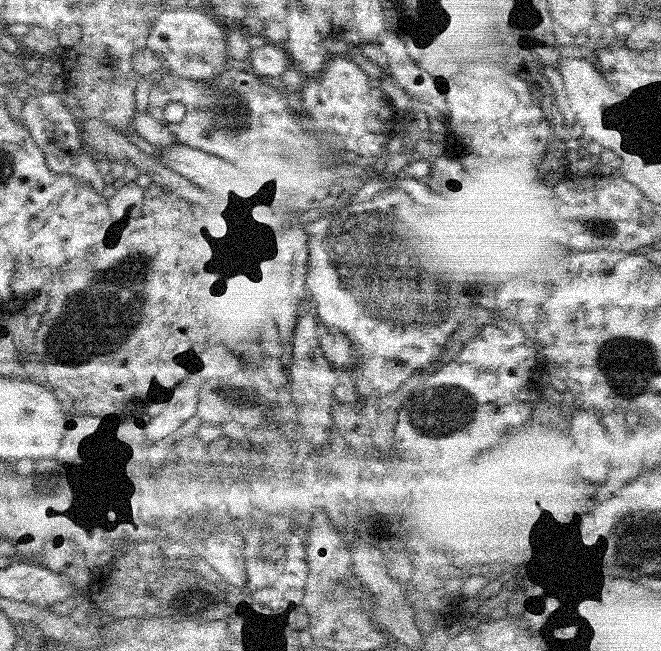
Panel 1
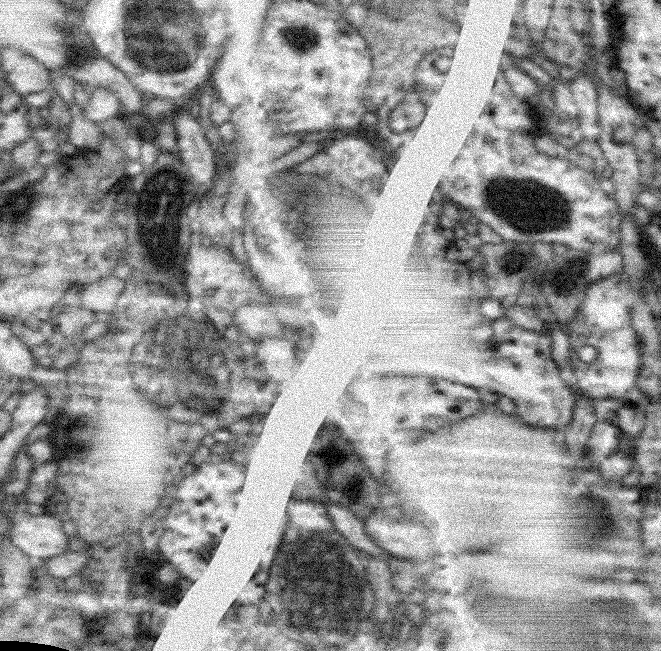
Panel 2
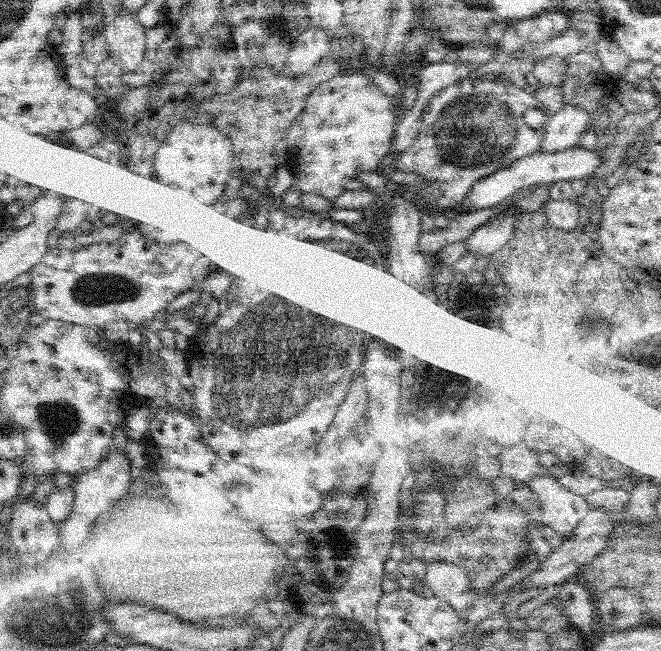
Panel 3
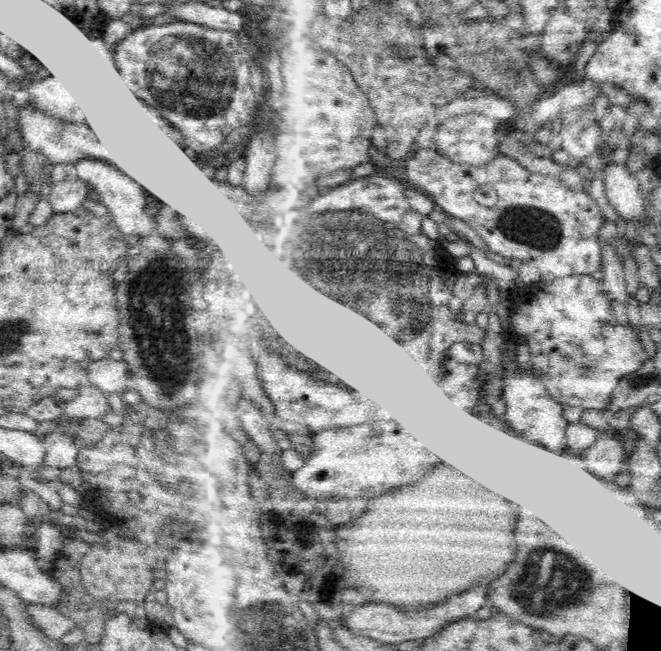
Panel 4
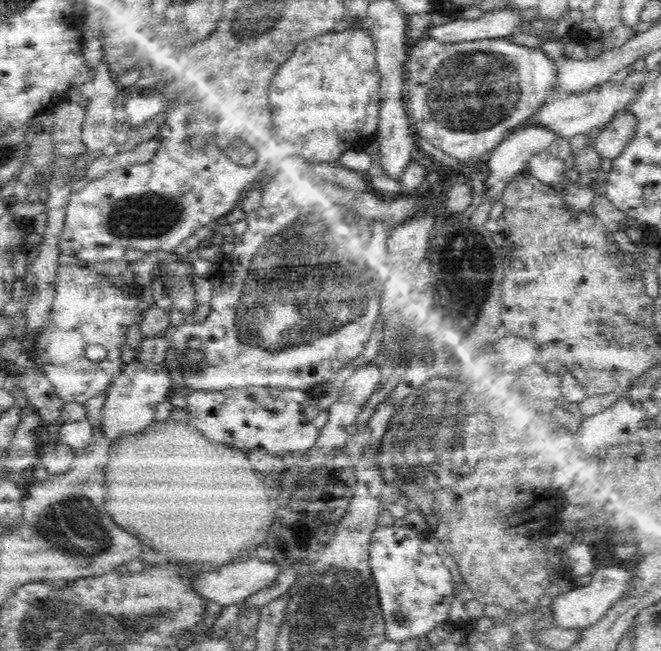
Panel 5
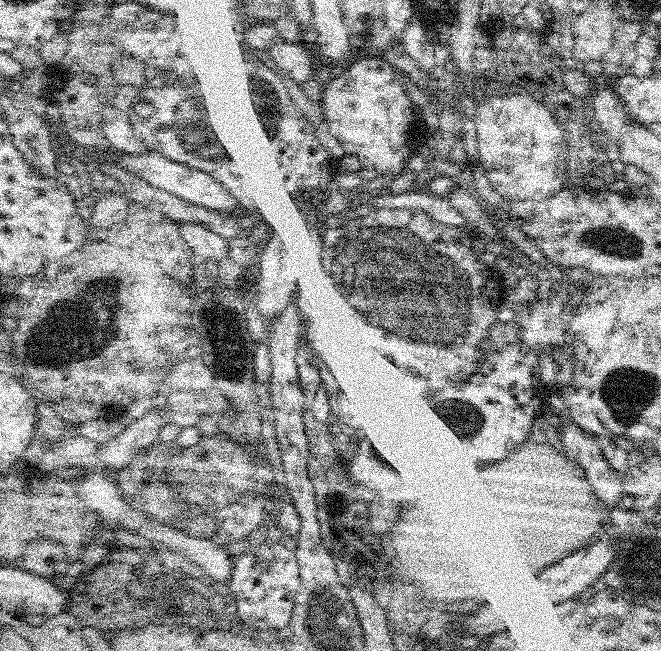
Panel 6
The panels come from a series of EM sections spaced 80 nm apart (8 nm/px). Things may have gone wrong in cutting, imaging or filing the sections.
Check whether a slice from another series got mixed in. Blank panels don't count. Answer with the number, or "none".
none

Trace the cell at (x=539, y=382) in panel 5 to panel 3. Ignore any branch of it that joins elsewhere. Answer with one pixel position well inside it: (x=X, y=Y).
(x=520, y=462)

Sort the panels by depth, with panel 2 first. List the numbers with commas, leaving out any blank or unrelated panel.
2, 5, 4, 3, 6, 1

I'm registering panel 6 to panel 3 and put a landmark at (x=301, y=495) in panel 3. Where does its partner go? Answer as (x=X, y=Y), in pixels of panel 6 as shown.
(x=364, y=462)

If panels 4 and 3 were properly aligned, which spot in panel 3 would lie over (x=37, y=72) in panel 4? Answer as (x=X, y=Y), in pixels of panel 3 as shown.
(x=598, y=98)

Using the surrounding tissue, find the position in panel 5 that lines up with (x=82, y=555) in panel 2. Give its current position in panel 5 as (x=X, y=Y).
(x=527, y=627)

